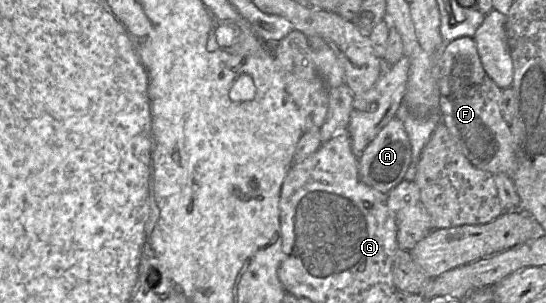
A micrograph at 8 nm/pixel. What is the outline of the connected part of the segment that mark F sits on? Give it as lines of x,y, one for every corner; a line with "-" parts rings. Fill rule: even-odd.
461,37
445,44
440,71
441,122
472,165
492,175
503,173
511,178
517,161
510,127
500,109
501,96
502,89
482,66
473,38

